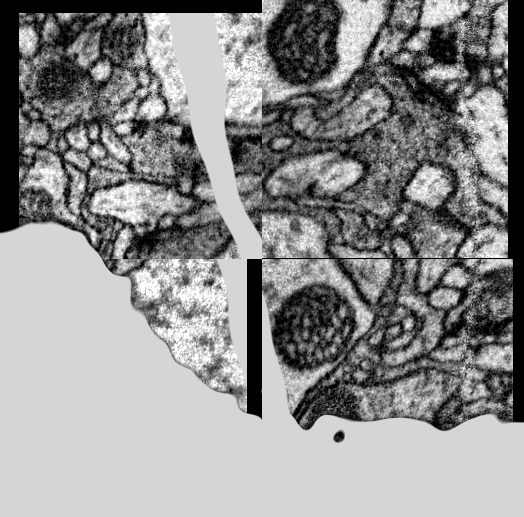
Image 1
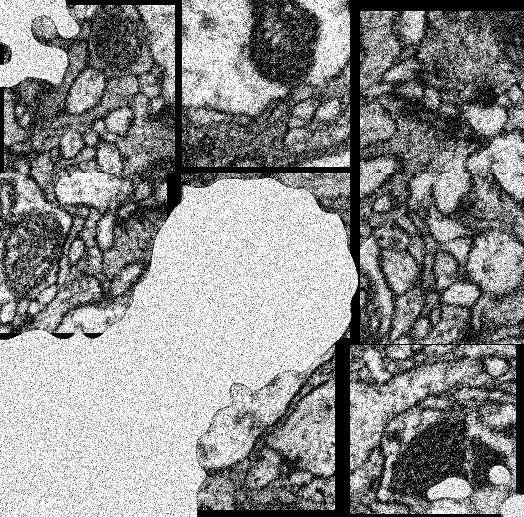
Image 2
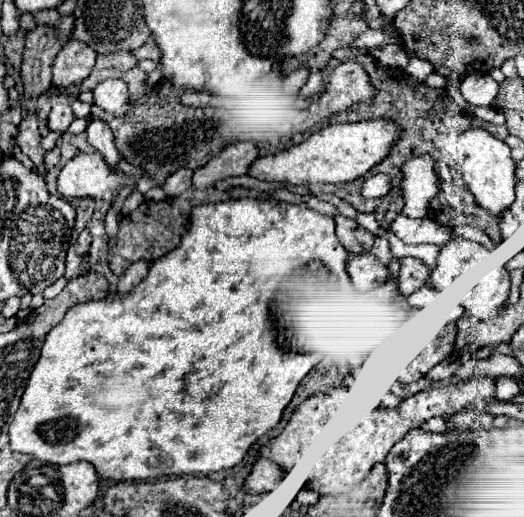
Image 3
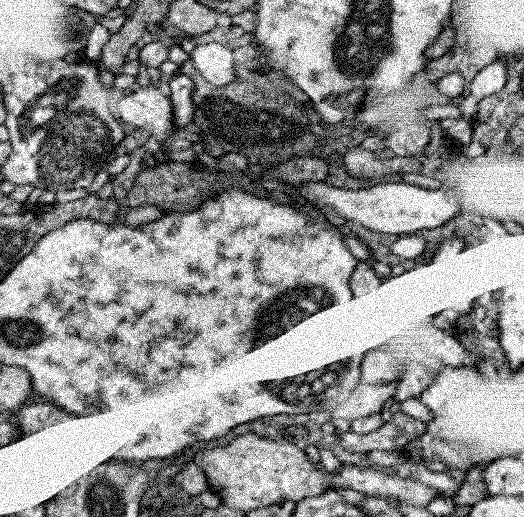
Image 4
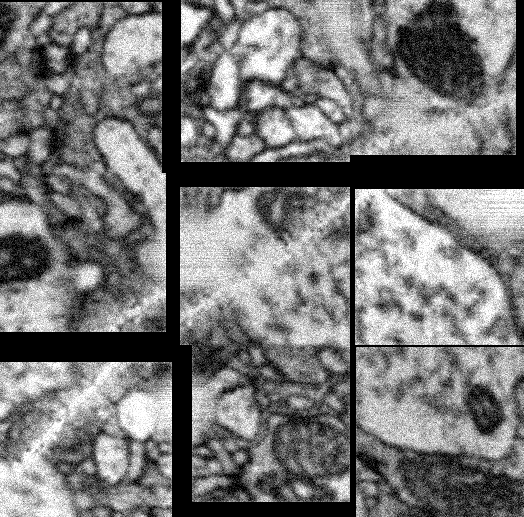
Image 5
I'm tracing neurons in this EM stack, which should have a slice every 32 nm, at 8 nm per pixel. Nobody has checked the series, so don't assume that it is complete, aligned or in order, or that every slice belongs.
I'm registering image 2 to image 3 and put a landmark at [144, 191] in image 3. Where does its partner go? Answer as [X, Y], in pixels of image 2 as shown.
[139, 200]

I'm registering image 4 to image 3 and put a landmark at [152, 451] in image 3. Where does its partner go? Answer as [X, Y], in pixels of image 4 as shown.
[93, 393]

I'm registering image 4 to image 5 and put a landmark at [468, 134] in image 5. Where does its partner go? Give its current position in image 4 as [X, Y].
[247, 499]

